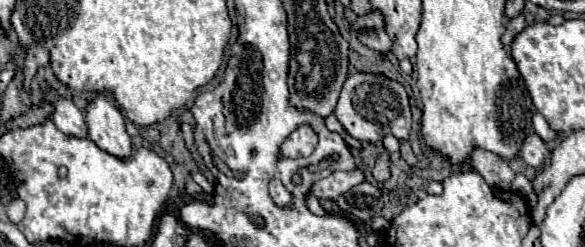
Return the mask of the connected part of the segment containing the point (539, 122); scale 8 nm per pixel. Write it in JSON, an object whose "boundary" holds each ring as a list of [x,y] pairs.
{"boundary":[[[539,113],[533,115],[533,127],[535,127],[535,133],[537,133],[543,141],[555,141],[555,139],[557,139],[557,131],[553,131],[553,129],[549,127],[549,123],[545,121],[545,117],[539,115]]]}

